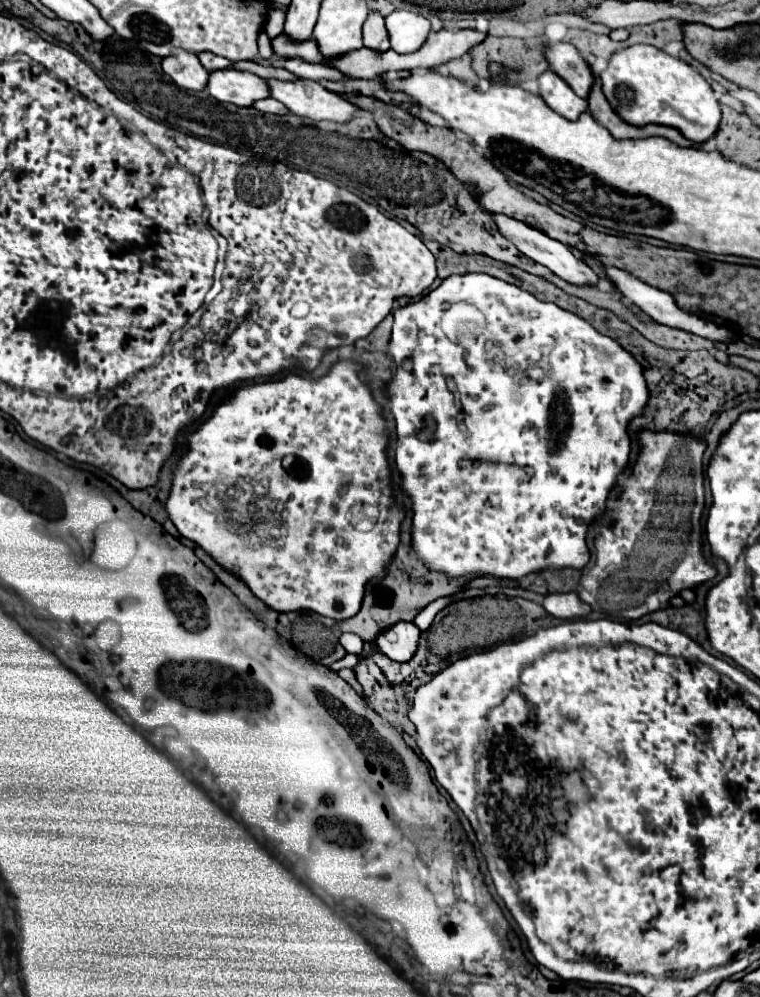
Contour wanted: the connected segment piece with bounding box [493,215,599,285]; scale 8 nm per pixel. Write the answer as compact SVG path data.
M493 215L493 219L495 219L499 231L501 231L509 241L513 241L513 243L517 245L517 249L519 249L523 255L527 255L527 257L531 257L533 261L545 265L547 269L551 269L551 271L553 271L557 277L561 277L563 281L567 281L567 283L571 283L571 285L597 285L597 283L599 283L599 277L593 273L593 269L591 269L589 265L585 265L585 261L577 259L577 257L573 255L573 251L571 251L567 245L563 245L561 241L551 239L551 237L547 237L545 233L535 231L533 227L529 227L529 225L521 223L521 221L509 219L509 217L505 217L505 215Z

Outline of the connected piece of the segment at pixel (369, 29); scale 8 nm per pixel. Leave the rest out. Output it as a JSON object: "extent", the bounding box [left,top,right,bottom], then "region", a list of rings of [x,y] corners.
{"extent":[363,11,389,51],"region":[[[369,11],[367,21],[363,25],[363,45],[377,51],[389,49],[389,33],[385,27],[385,17],[379,11]]]}

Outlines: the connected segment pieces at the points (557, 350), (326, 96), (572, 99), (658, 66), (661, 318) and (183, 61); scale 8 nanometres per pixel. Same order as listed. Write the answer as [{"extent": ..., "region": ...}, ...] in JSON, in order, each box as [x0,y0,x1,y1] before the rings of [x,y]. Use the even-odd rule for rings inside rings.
[{"extent":[383,273,649,579],"region":[[[465,273],[465,275],[451,275],[451,277],[447,277],[437,289],[433,289],[431,293],[427,293],[427,295],[423,295],[421,299],[417,299],[417,301],[411,301],[411,303],[407,303],[407,305],[399,305],[397,309],[393,309],[393,331],[391,331],[391,339],[389,339],[389,345],[387,345],[387,357],[391,357],[393,359],[393,375],[391,375],[391,379],[385,383],[385,389],[383,389],[383,395],[385,395],[385,399],[389,401],[389,405],[393,405],[393,407],[397,407],[397,409],[391,409],[391,413],[393,413],[393,419],[395,419],[395,423],[397,423],[397,441],[395,441],[395,465],[397,465],[397,471],[399,471],[399,477],[401,477],[401,481],[399,481],[399,491],[405,495],[405,497],[409,497],[411,499],[411,507],[413,507],[413,525],[411,525],[411,549],[413,549],[413,553],[415,553],[415,557],[425,565],[425,569],[427,571],[433,571],[433,573],[443,573],[443,575],[447,575],[447,577],[467,577],[467,575],[479,575],[479,577],[507,577],[507,579],[523,579],[525,575],[529,575],[529,573],[539,573],[539,571],[545,571],[545,569],[563,569],[563,567],[571,567],[571,569],[583,569],[587,563],[589,563],[589,547],[587,547],[587,531],[589,531],[589,525],[593,523],[593,519],[595,517],[599,517],[599,515],[603,515],[605,511],[607,511],[607,499],[609,499],[609,493],[611,493],[611,489],[613,489],[613,485],[617,483],[617,477],[627,469],[627,465],[629,465],[629,453],[631,453],[631,437],[629,437],[629,431],[627,431],[627,427],[629,427],[629,423],[631,423],[631,419],[633,417],[637,417],[637,415],[641,415],[645,409],[647,409],[647,405],[649,405],[649,387],[647,387],[647,381],[645,381],[645,371],[641,371],[641,363],[637,363],[637,359],[633,359],[633,355],[629,355],[629,351],[625,351],[625,347],[621,347],[615,339],[609,339],[607,335],[601,335],[595,327],[591,327],[591,323],[589,321],[585,321],[585,319],[581,319],[581,317],[577,317],[577,315],[573,315],[571,311],[563,311],[561,307],[557,307],[557,305],[553,305],[553,303],[545,303],[545,301],[537,301],[535,299],[535,295],[529,295],[527,291],[523,291],[521,287],[517,287],[517,285],[511,285],[511,283],[505,283],[505,281],[501,281],[501,279],[497,279],[497,277],[491,277],[491,275],[485,275],[485,273]],[[483,347],[485,349],[489,349],[489,351],[493,351],[495,353],[495,359],[501,363],[501,365],[505,365],[505,369],[509,369],[509,371],[513,371],[513,373],[519,373],[519,375],[525,375],[525,377],[529,377],[533,383],[523,383],[523,387],[525,387],[525,393],[529,393],[529,401],[525,401],[525,395],[523,395],[523,403],[491,403],[491,391],[483,391],[483,383],[473,383],[473,381],[469,381],[469,369],[471,367],[481,367],[481,363],[479,363],[479,357],[483,357]],[[447,375],[451,375],[453,379],[455,379],[455,385],[457,385],[457,393],[459,393],[459,403],[461,403],[461,409],[463,409],[463,413],[465,413],[465,433],[461,433],[459,431],[459,423],[455,421],[455,415],[453,413],[445,413],[445,377]],[[479,461],[491,461],[491,463],[505,463],[505,465],[511,465],[511,467],[479,467]]]},{"extent":[267,79,357,123],"region":[[[267,79],[267,83],[269,83],[269,95],[281,101],[293,115],[309,117],[315,121],[345,123],[353,117],[357,109],[341,95],[325,89],[315,81]]]},{"extent":[539,69,587,119],"region":[[[547,69],[539,77],[539,95],[553,111],[563,115],[565,119],[577,119],[583,111],[587,111],[587,101],[577,97],[575,91],[555,75],[555,71]]]},{"extent":[601,45,721,143],"region":[[[631,45],[627,49],[613,53],[613,57],[609,59],[609,67],[601,73],[601,87],[611,107],[621,115],[621,119],[625,119],[631,125],[669,125],[679,129],[687,139],[701,143],[717,131],[717,125],[721,121],[719,101],[715,99],[711,85],[701,77],[701,73],[695,71],[689,63],[671,57],[653,45]]]},{"extent":[605,267,733,343],"region":[[[605,267],[605,273],[607,273],[607,277],[615,283],[615,287],[621,291],[621,295],[623,295],[627,301],[635,303],[643,313],[647,313],[647,315],[649,315],[651,319],[655,319],[657,323],[667,325],[667,327],[679,327],[679,329],[685,329],[685,331],[689,331],[689,333],[701,335],[701,337],[711,339],[711,341],[725,341],[725,343],[733,341],[733,333],[731,333],[727,327],[715,325],[715,323],[711,323],[711,321],[703,321],[703,319],[697,317],[697,315],[691,315],[691,313],[681,311],[681,309],[675,305],[675,301],[673,301],[673,297],[671,297],[669,293],[665,293],[665,291],[661,291],[661,289],[655,289],[655,287],[651,287],[651,285],[645,285],[643,281],[631,277],[629,273],[625,273],[625,271],[617,269],[617,267]]]},{"extent":[161,51,209,91],"region":[[[177,51],[177,55],[169,55],[161,59],[161,67],[183,89],[201,91],[207,83],[209,73],[205,71],[205,67],[201,67],[197,55],[189,51]]]}]

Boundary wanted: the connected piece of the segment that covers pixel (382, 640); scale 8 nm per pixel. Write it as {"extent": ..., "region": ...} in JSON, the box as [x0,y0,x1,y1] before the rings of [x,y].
{"extent":[375,621,421,661],"region":[[[399,621],[389,629],[381,631],[381,635],[377,635],[375,647],[393,661],[407,661],[417,649],[419,635],[421,631],[413,623]]]}

